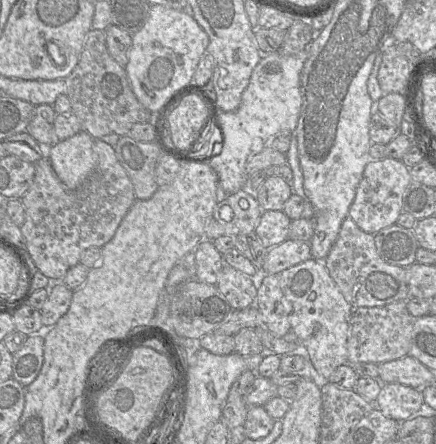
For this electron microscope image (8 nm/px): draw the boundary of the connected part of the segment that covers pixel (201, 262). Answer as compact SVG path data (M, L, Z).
M202 241L191 252L195 253L195 277L216 285L224 267L224 256L216 249L213 241Z

